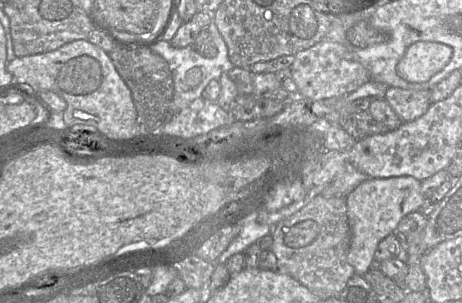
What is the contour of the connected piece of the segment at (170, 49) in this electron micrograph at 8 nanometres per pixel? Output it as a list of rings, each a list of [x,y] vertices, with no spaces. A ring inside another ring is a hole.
[[[214,20],[210,22],[207,29],[210,32],[212,40],[217,48],[217,55],[214,58],[207,58],[197,52],[192,46],[176,48],[170,44],[170,41],[161,40],[155,44],[152,50],[162,56],[168,63],[172,79],[173,93],[170,103],[169,120],[182,109],[186,108],[192,101],[202,96],[204,89],[211,80],[219,80],[223,72],[228,72],[235,66],[228,57],[227,45],[221,36]]]

